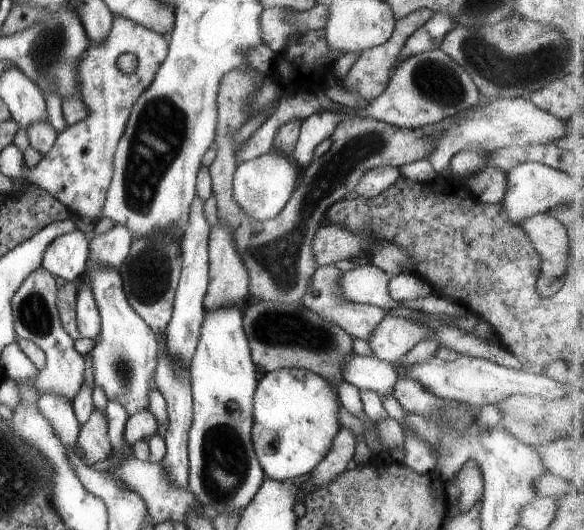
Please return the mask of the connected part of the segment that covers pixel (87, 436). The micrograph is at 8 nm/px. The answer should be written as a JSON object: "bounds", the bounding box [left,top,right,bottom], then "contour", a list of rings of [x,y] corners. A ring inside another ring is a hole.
{"bounds":[76,408,111,468],"contour":[[[93,408],[89,419],[79,428],[76,445],[79,448],[81,461],[90,468],[111,454],[111,446],[107,437],[107,420],[104,413]]]}

